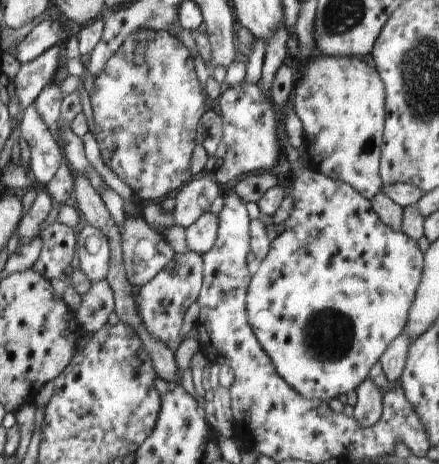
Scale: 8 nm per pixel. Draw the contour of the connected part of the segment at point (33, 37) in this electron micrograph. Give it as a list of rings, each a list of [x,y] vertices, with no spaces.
[[[52,18],[44,19],[17,45],[16,59],[26,63],[36,59],[43,51],[49,50],[53,45],[61,42],[62,27]]]

